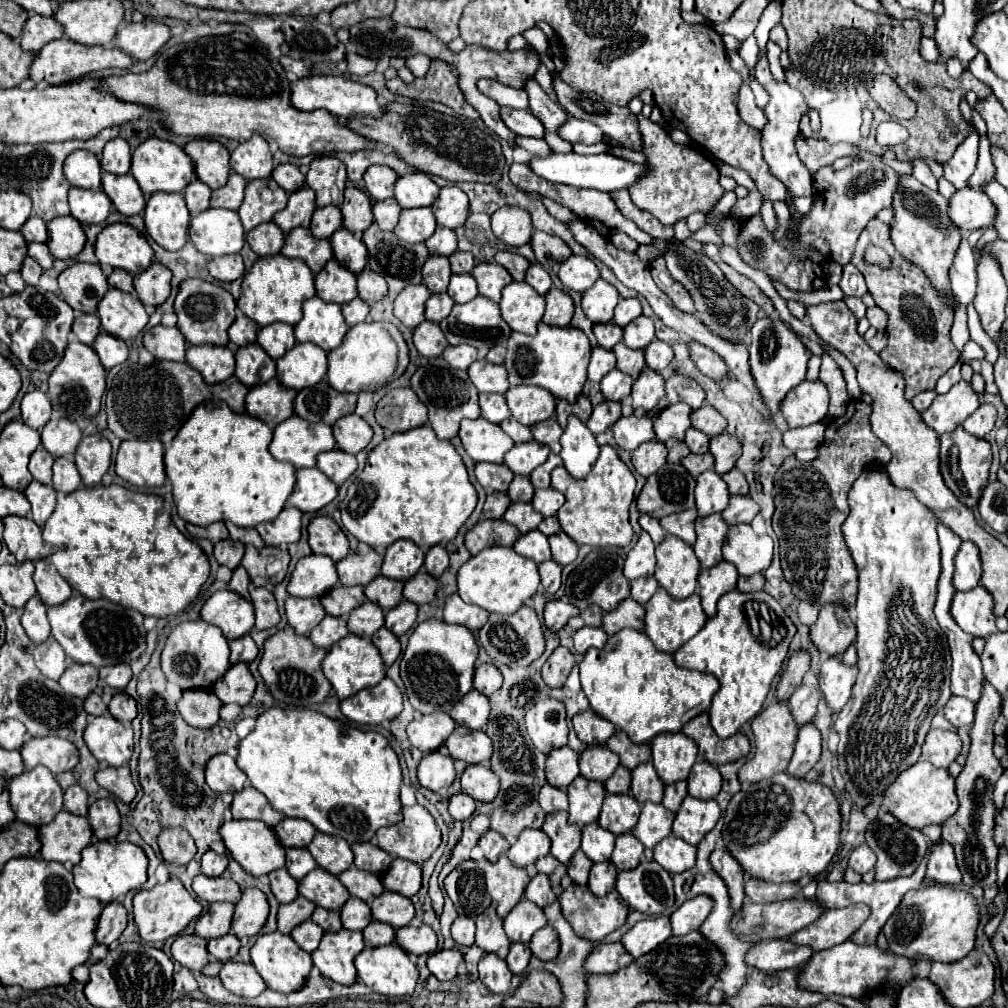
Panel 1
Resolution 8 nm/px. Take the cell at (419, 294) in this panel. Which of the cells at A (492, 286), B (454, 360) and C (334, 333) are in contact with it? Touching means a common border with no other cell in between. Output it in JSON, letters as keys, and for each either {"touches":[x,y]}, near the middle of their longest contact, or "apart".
{"A":"apart","B":"apart","C":"apart"}

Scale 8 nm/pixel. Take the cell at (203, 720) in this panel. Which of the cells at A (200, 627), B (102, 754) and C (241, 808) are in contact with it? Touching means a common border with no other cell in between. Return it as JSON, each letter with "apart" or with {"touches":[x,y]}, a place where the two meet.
{"A":{"touches":[197,688]},"B":"apart","C":"apart"}

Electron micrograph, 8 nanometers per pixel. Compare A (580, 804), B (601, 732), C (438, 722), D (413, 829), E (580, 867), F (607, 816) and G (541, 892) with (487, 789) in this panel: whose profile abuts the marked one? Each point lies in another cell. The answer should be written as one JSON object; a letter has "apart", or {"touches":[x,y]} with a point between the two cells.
{"A":"apart","B":"apart","C":"apart","D":"apart","E":"apart","F":"apart","G":"apart"}

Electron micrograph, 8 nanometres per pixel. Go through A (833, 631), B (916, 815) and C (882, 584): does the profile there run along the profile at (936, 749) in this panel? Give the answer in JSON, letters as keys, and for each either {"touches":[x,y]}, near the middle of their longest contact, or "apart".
{"A":"apart","B":{"touches":[933,765]},"C":{"touches":[923,743]}}

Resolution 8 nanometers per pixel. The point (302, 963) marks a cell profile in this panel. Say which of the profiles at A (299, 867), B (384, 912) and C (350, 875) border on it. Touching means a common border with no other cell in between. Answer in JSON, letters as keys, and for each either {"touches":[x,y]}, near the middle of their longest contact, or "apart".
{"A":"apart","B":"apart","C":"apart"}

